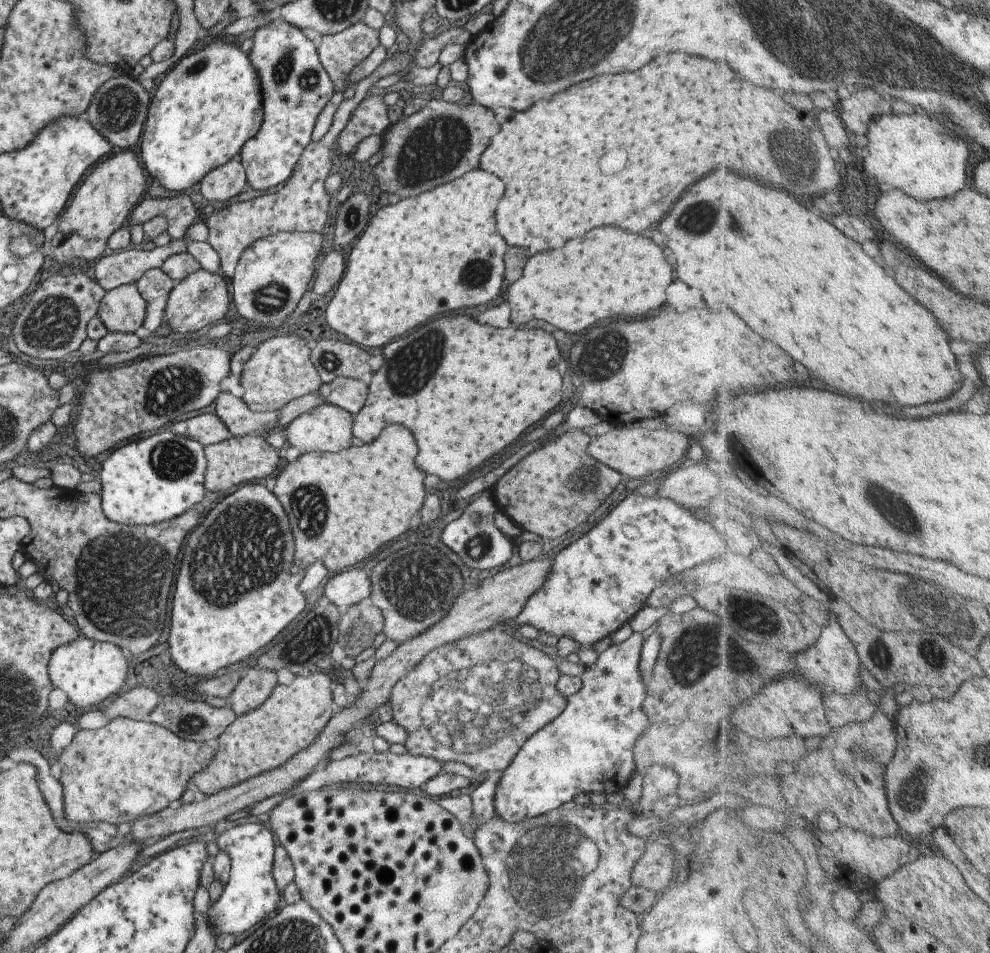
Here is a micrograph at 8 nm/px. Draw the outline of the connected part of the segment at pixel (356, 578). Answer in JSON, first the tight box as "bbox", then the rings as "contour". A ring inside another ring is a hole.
{"bbox":[318,569,370,614],"contour":[[[347,569],[331,574],[318,594],[323,594],[336,610],[344,614],[351,605],[366,602],[370,593],[368,576],[361,569]]]}

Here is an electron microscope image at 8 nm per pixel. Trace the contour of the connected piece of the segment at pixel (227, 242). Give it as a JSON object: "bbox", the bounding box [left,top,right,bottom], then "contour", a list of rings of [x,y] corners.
{"bbox":[205,52,412,278],"contour":[[[403,52],[393,53],[389,60],[381,63],[379,68],[374,69],[369,76],[358,80],[352,98],[342,100],[339,108],[335,110],[331,130],[320,140],[310,141],[307,144],[294,164],[291,178],[280,190],[272,195],[255,197],[250,201],[235,201],[232,204],[224,205],[221,209],[207,216],[205,223],[208,228],[208,237],[205,241],[217,252],[221,266],[220,273],[225,278],[231,278],[240,252],[255,239],[276,232],[309,231],[319,233],[326,230],[325,218],[327,218],[327,205],[330,195],[325,194],[325,190],[323,190],[323,180],[327,178],[331,166],[329,160],[330,144],[333,144],[333,140],[335,140],[341,128],[345,126],[353,109],[364,99],[366,91],[375,82],[377,83],[376,80],[380,78],[379,83],[383,83],[385,78],[391,76],[391,74],[406,72],[409,64],[412,64],[412,62],[407,54]]]}

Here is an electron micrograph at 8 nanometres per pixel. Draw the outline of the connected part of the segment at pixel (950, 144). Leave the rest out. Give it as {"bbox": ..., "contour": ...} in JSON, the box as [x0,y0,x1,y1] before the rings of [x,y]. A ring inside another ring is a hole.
{"bbox":[863,114,969,200],"contour":[[[883,114],[869,124],[867,158],[863,158],[865,172],[879,184],[887,184],[907,192],[917,200],[939,200],[955,196],[967,186],[969,148],[927,114]]]}

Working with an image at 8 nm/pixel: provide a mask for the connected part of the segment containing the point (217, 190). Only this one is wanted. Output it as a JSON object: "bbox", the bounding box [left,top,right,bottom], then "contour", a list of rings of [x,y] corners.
{"bbox":[197,161,247,204],"contour":[[[229,161],[210,170],[197,184],[197,194],[203,204],[225,202],[247,188],[246,174],[240,162]]]}

